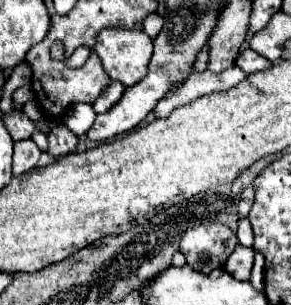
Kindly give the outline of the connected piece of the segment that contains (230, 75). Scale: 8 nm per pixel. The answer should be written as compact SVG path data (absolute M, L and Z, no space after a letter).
M232 66L232 68L228 68L226 72L220 72L220 74L214 74L210 70L198 72L198 70L192 68L190 76L184 82L184 86L180 88L180 92L174 92L174 94L170 92L168 96L164 96L152 112L156 114L156 118L166 118L174 108L178 108L182 104L188 104L188 102L196 100L198 96L210 94L210 92L216 92L216 90L228 90L244 78L246 78L246 74L238 66Z

